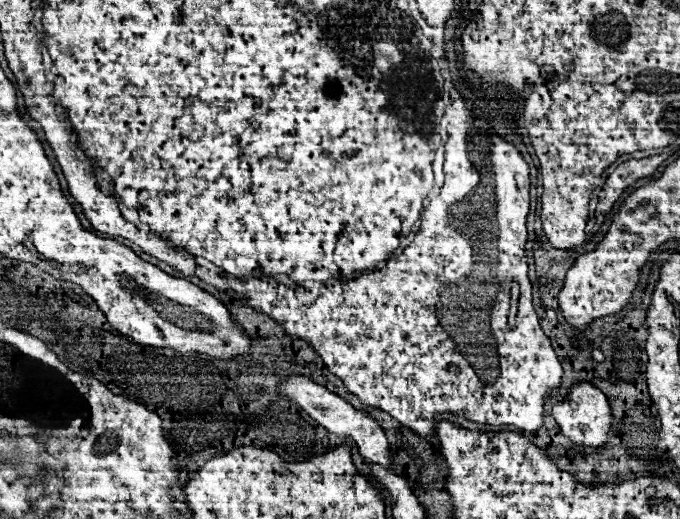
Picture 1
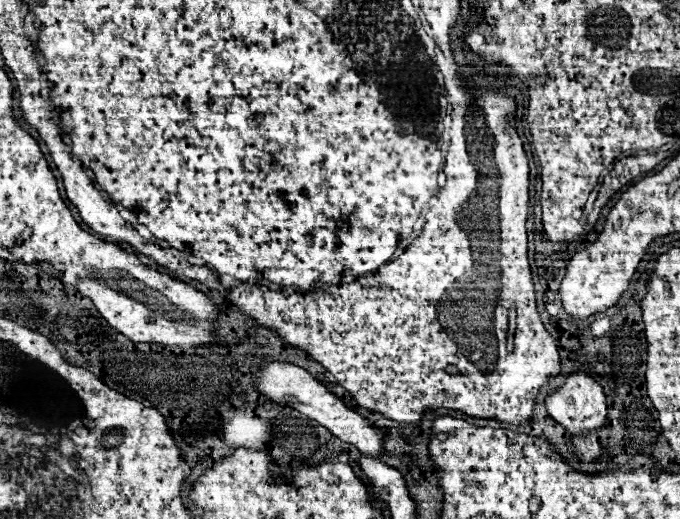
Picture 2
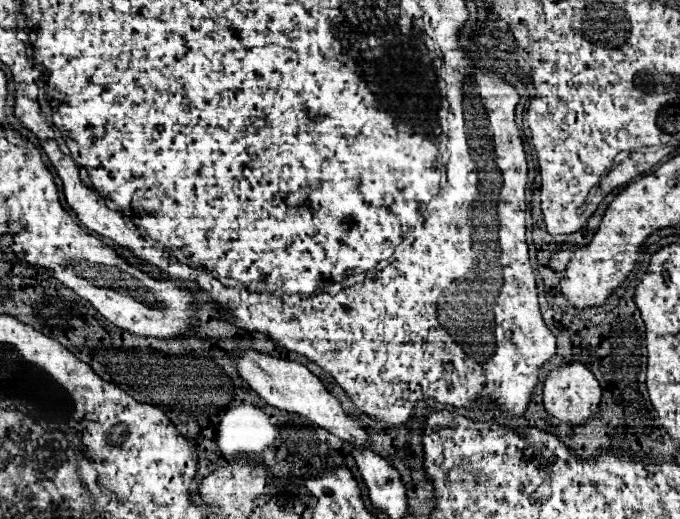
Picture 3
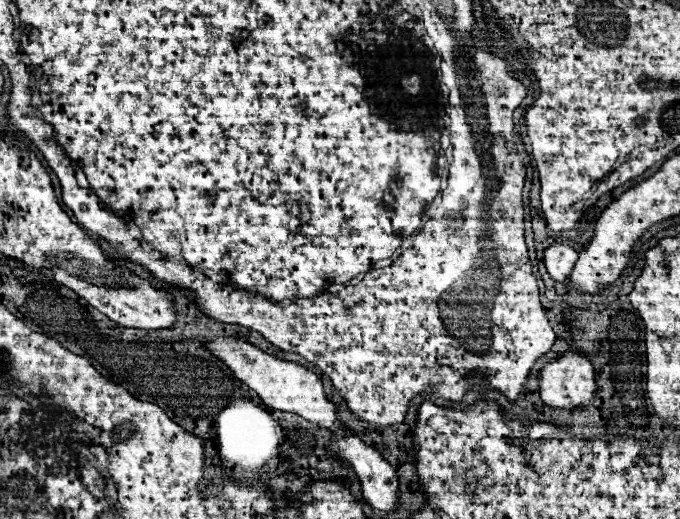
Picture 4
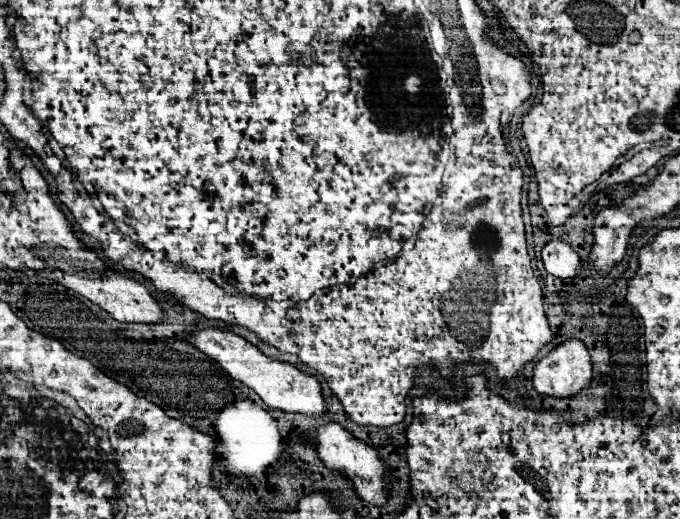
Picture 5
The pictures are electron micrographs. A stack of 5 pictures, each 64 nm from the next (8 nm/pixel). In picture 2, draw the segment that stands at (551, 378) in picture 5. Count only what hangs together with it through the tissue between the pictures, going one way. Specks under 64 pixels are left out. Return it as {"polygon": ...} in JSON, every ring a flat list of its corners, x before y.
{"polygon":[[572,372,562,378,562,386,552,390,546,400,548,414,560,422,570,434,590,434,592,430,598,430,606,420,606,400,602,386,590,378,586,372]]}

